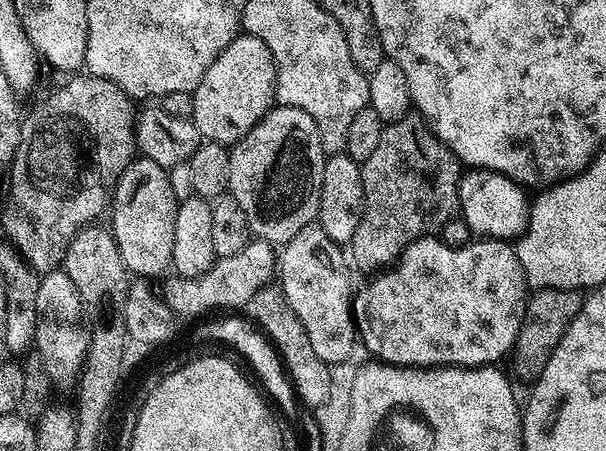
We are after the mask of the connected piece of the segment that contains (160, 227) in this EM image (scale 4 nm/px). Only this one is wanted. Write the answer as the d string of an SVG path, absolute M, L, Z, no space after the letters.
M137 156L122 171L110 198L110 228L129 274L140 279L159 278L165 272L163 269L167 270L171 266L177 204L169 170L154 163L149 157Z

